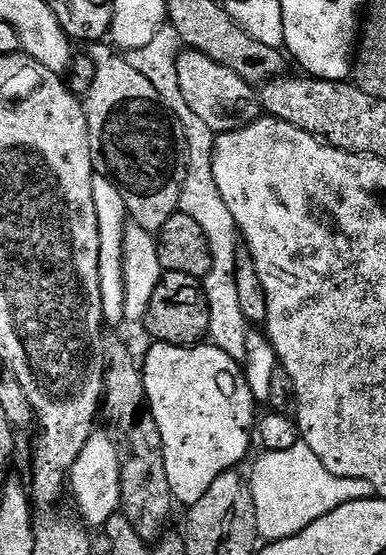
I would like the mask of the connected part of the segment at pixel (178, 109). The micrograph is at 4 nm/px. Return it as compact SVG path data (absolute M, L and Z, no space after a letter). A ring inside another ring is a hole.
M168 24L161 26L159 32L151 38L149 44L141 49L133 49L126 53L131 68L140 72L151 81L151 86L159 92L161 101L165 103L169 112L182 126L182 135L186 143L186 175L184 188L180 194L178 211L191 216L203 229L207 236L208 246L212 252L212 264L225 264L225 266L237 266L237 252L239 249L239 231L235 224L235 218L228 211L223 196L219 193L215 184L213 172L213 154L216 134L211 128L207 128L199 116L195 116L187 102L183 100L183 94L179 89L177 60L183 50L183 43L178 30Z

